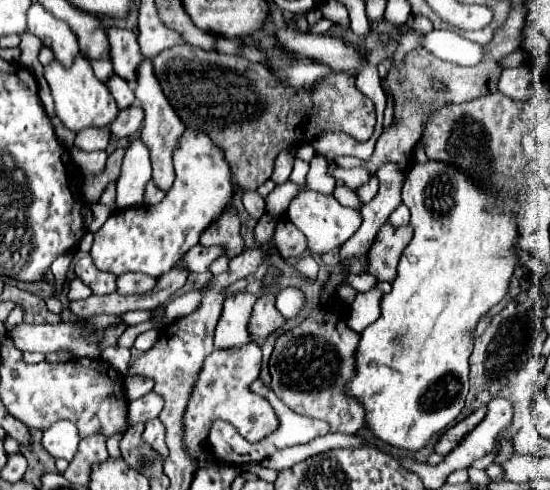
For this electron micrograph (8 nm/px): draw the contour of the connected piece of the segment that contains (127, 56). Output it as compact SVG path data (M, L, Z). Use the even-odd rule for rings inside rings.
M120 27L108 29L108 41L110 41L110 55L114 63L114 73L126 79L130 85L136 85L136 75L140 63L146 59L140 53L140 45L136 39L136 33Z

